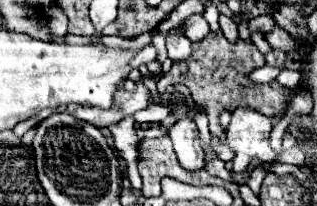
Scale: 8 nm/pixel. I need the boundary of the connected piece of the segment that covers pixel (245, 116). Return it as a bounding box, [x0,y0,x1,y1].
[227,107,275,173]

